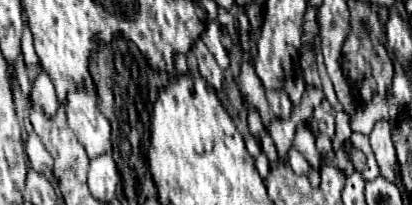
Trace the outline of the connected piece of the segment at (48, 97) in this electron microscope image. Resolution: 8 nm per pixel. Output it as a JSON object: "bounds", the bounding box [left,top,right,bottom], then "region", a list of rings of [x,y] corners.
{"bounds":[32,73,59,116],"region":[[[40,73],[32,85],[32,100],[41,106],[48,116],[54,116],[58,110],[59,101],[50,77],[46,73]]]}

